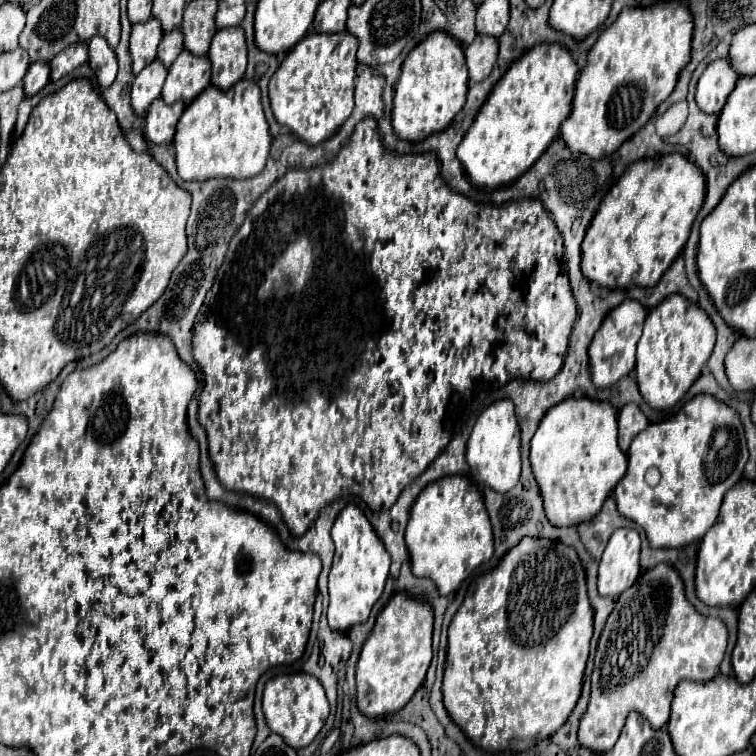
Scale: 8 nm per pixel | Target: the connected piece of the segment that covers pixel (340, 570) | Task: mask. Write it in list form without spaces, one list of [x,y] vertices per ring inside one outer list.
[[[354,503],[346,505],[336,517],[332,525],[332,541],[336,545],[336,553],[328,577],[328,623],[332,629],[346,631],[356,623],[366,623],[374,603],[380,599],[390,569],[390,555],[362,509]]]

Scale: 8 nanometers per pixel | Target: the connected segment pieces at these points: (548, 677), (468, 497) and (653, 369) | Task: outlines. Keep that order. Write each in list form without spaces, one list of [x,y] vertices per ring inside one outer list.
[[[524,537],[516,547],[512,547],[498,567],[485,572],[477,577],[471,584],[464,603],[456,611],[456,615],[450,621],[448,627],[448,655],[446,655],[446,669],[444,669],[444,683],[442,683],[442,695],[444,695],[444,707],[454,719],[454,723],[472,739],[474,745],[482,747],[484,751],[526,751],[534,747],[538,741],[548,739],[554,735],[568,715],[574,711],[576,701],[582,691],[582,679],[584,679],[584,669],[588,661],[588,645],[592,639],[592,623],[594,623],[594,613],[588,603],[588,591],[586,591],[586,573],[584,567],[574,551],[574,547],[568,547],[560,541],[550,541],[550,539],[538,539],[538,537]]]
[[[460,475],[442,477],[424,487],[418,495],[406,527],[406,545],[412,571],[418,577],[434,579],[440,595],[448,595],[484,561],[494,555],[490,517],[474,483]]]
[[[674,293],[656,305],[644,321],[636,355],[636,379],[644,401],[654,409],[674,407],[702,373],[714,349],[714,339],[714,325],[698,303]]]

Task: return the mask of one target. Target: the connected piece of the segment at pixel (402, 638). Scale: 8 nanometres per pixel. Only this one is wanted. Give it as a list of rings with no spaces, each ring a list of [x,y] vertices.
[[[396,593],[378,615],[356,667],[358,709],[366,717],[396,713],[412,699],[416,689],[422,687],[422,663],[414,661],[414,655],[408,651],[408,647],[432,647],[432,623],[432,605],[408,593]]]

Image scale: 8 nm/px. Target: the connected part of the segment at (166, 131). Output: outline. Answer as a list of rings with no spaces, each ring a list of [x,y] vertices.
[[[156,99],[146,111],[144,137],[152,143],[172,143],[174,127],[184,111],[184,103],[176,101],[172,105],[164,103],[164,99]]]

